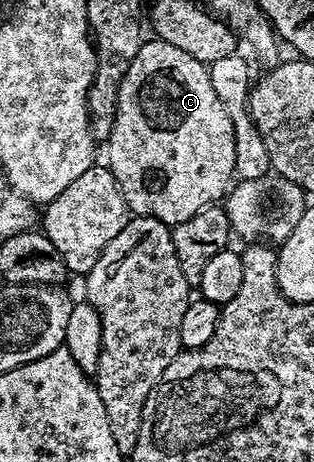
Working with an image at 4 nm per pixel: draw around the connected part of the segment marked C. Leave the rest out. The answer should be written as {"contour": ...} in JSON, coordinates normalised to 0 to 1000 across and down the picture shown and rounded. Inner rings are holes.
{"contour":[[[471,82],[449,97],[449,106],[436,106],[436,123],[424,123],[424,132],[379,186],[366,268],[354,281],[350,301],[338,303],[334,318],[341,318],[338,359],[354,364],[360,383],[392,420],[392,431],[404,439],[408,459],[430,470],[449,465],[487,470],[500,478],[535,487],[602,478],[602,470],[615,470],[615,461],[694,442],[720,424],[742,390],[752,385],[742,262],[729,258],[729,245],[717,240],[717,227],[704,227],[704,210],[691,210],[691,199],[678,195],[678,175],[672,173],[662,139],[627,132],[627,123],[602,123],[602,115],[589,115],[589,106],[564,106],[564,97],[538,97],[538,89],[522,84]]]}

